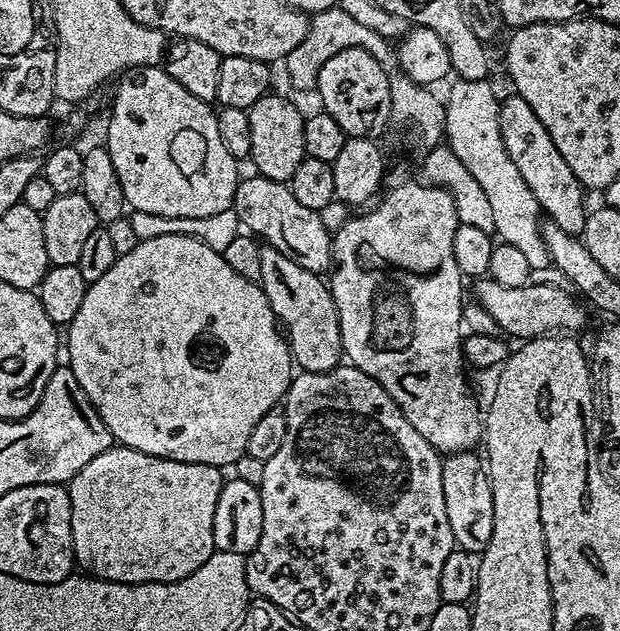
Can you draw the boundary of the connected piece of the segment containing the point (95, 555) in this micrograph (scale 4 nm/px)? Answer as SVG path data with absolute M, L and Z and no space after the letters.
M123 447L107 449L102 455L90 459L90 463L86 463L86 467L82 467L82 471L78 471L78 475L74 475L66 485L72 504L72 551L79 568L81 565L84 568L81 570L99 577L101 581L117 581L127 585L141 585L147 581L181 581L198 571L198 567L202 567L202 563L206 563L206 559L210 559L212 554L217 552L214 543L214 507L218 507L218 495L226 480L225 474L220 473L223 472L215 465L171 461L165 457L146 455L137 449Z

